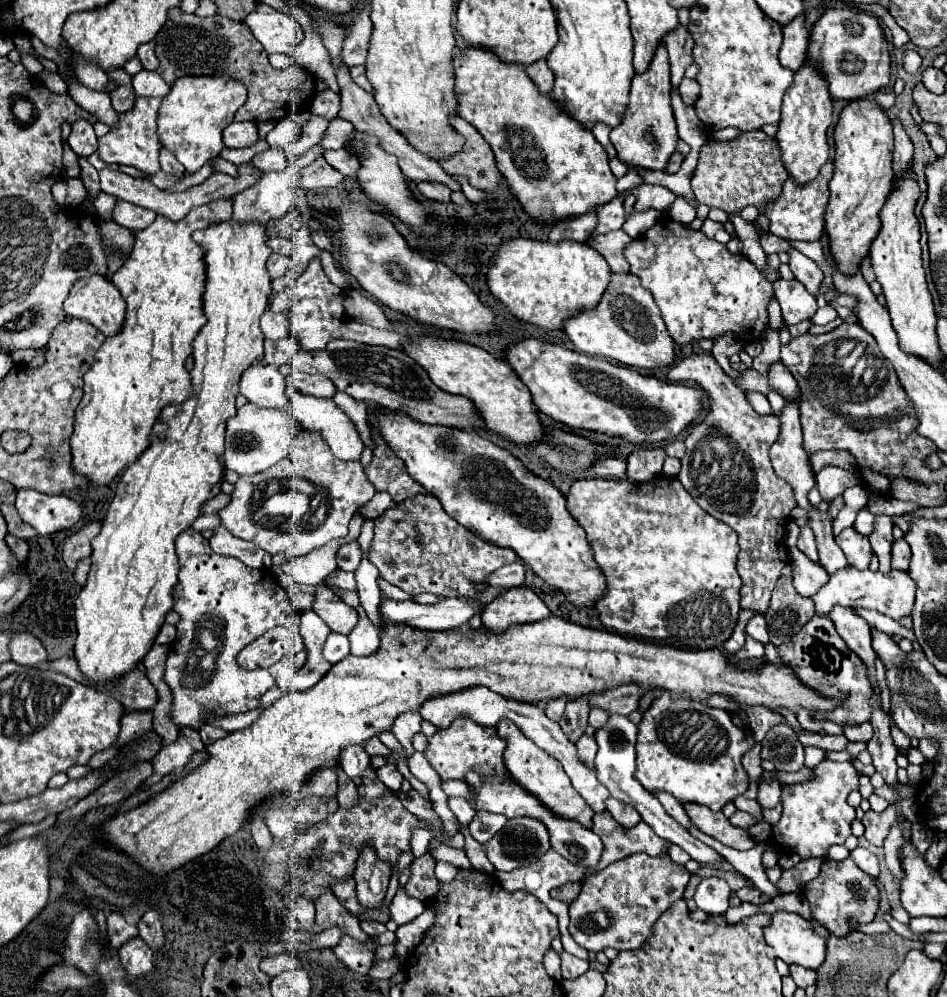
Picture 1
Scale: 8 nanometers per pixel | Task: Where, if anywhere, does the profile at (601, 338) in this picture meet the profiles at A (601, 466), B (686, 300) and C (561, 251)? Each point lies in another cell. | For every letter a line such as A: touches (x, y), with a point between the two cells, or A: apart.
A: apart
B: touches (656, 305)
C: touches (590, 308)

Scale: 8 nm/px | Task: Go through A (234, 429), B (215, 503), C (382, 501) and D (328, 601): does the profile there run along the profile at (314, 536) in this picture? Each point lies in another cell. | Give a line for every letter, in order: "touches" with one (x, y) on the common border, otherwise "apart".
A: touches (282, 458)
B: touches (225, 505)
C: touches (366, 503)
D: apart

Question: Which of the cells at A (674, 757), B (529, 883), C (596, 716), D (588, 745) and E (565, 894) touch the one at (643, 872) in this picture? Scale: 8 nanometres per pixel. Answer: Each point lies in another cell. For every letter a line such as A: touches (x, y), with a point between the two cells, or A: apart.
A: apart
B: touches (571, 933)
C: apart
D: apart
E: touches (578, 893)

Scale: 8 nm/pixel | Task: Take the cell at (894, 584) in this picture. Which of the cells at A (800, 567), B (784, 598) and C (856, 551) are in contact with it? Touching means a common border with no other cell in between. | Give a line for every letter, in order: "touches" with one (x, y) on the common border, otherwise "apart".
A: touches (822, 586)
B: touches (813, 605)
C: touches (858, 569)

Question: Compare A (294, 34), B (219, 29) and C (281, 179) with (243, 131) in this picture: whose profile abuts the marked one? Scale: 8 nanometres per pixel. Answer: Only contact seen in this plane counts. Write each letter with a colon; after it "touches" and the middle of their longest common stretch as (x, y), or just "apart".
A: apart
B: touches (245, 120)
C: apart

